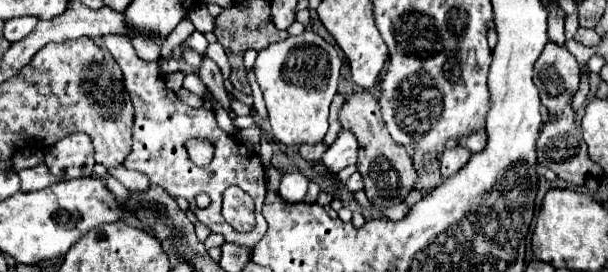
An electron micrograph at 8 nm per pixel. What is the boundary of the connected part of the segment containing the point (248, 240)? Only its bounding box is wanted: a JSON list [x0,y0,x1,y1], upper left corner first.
[103,36,267,250]

